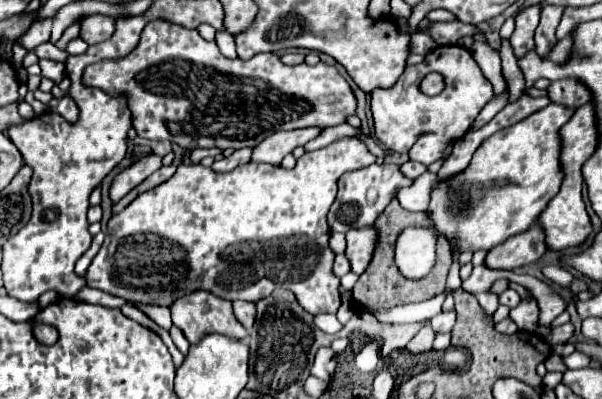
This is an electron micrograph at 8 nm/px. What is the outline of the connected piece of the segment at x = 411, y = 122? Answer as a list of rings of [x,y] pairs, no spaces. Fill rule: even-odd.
[[[458,45],[436,47],[430,51],[420,65],[406,67],[398,83],[390,89],[374,89],[372,91],[372,117],[374,117],[374,137],[382,147],[394,153],[408,153],[416,137],[424,131],[440,133],[446,137],[462,137],[480,109],[492,99],[492,83],[482,75],[480,67],[474,63],[468,49]],[[430,71],[438,71],[444,75],[444,91],[436,97],[428,97],[418,89],[418,83]]]

